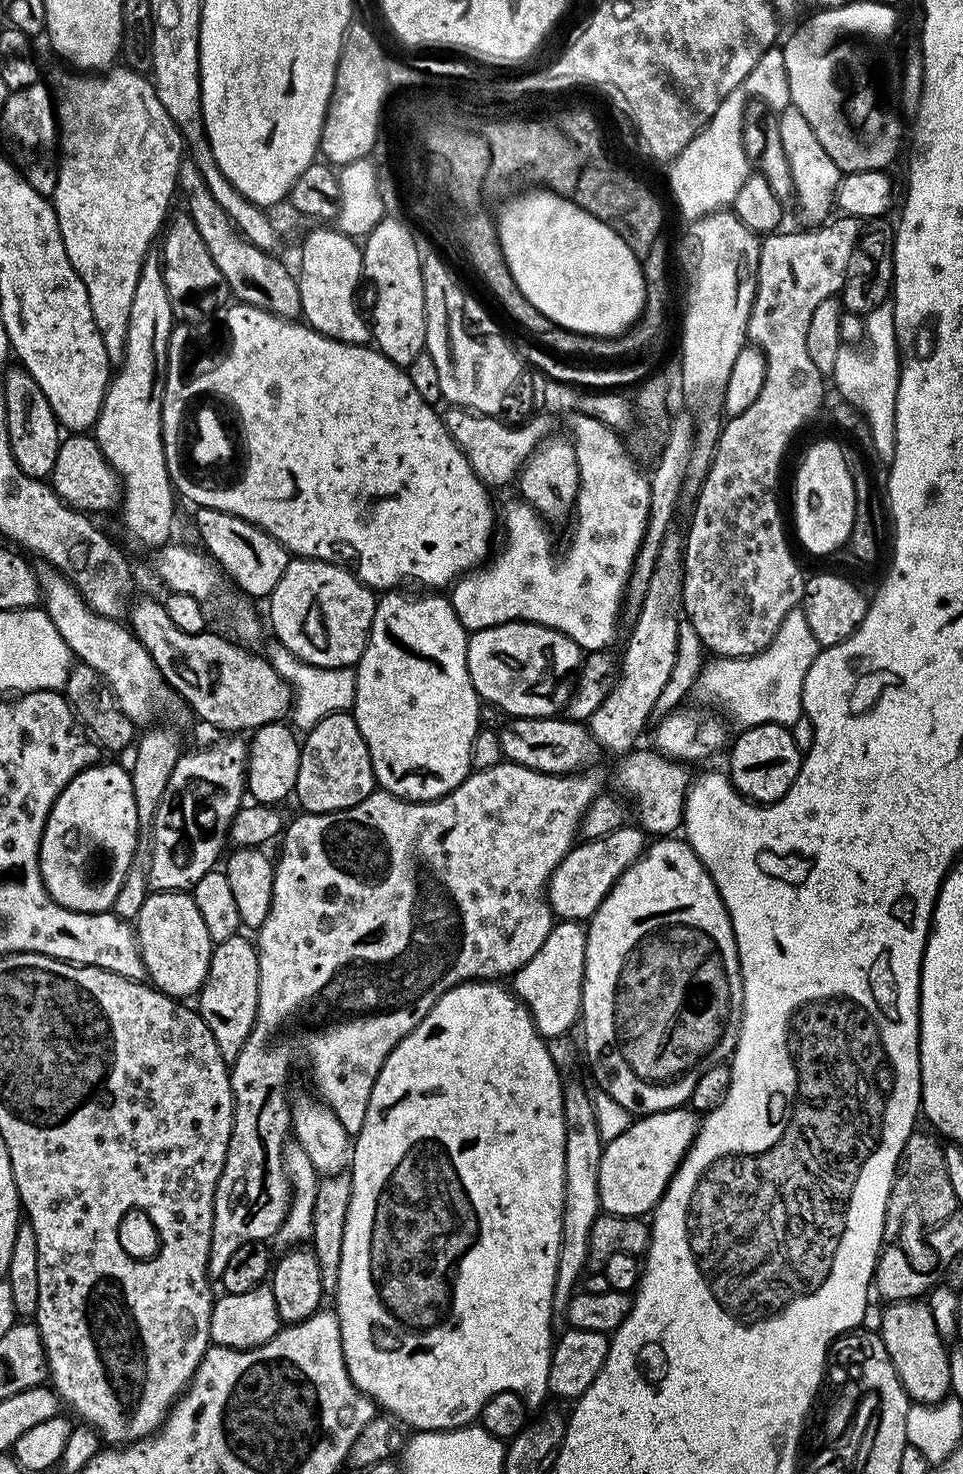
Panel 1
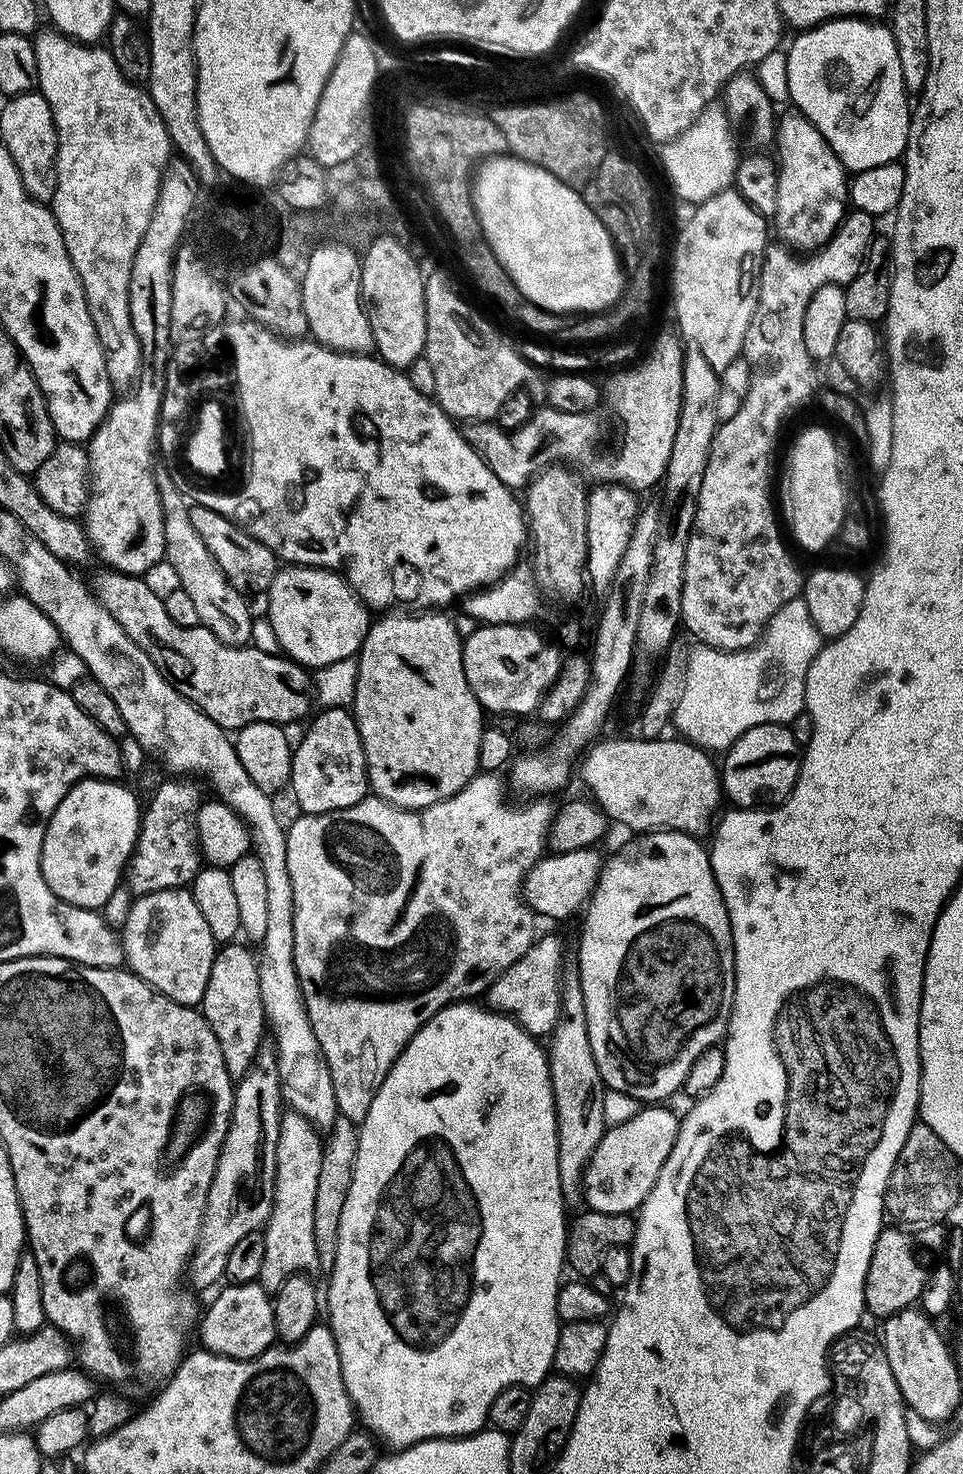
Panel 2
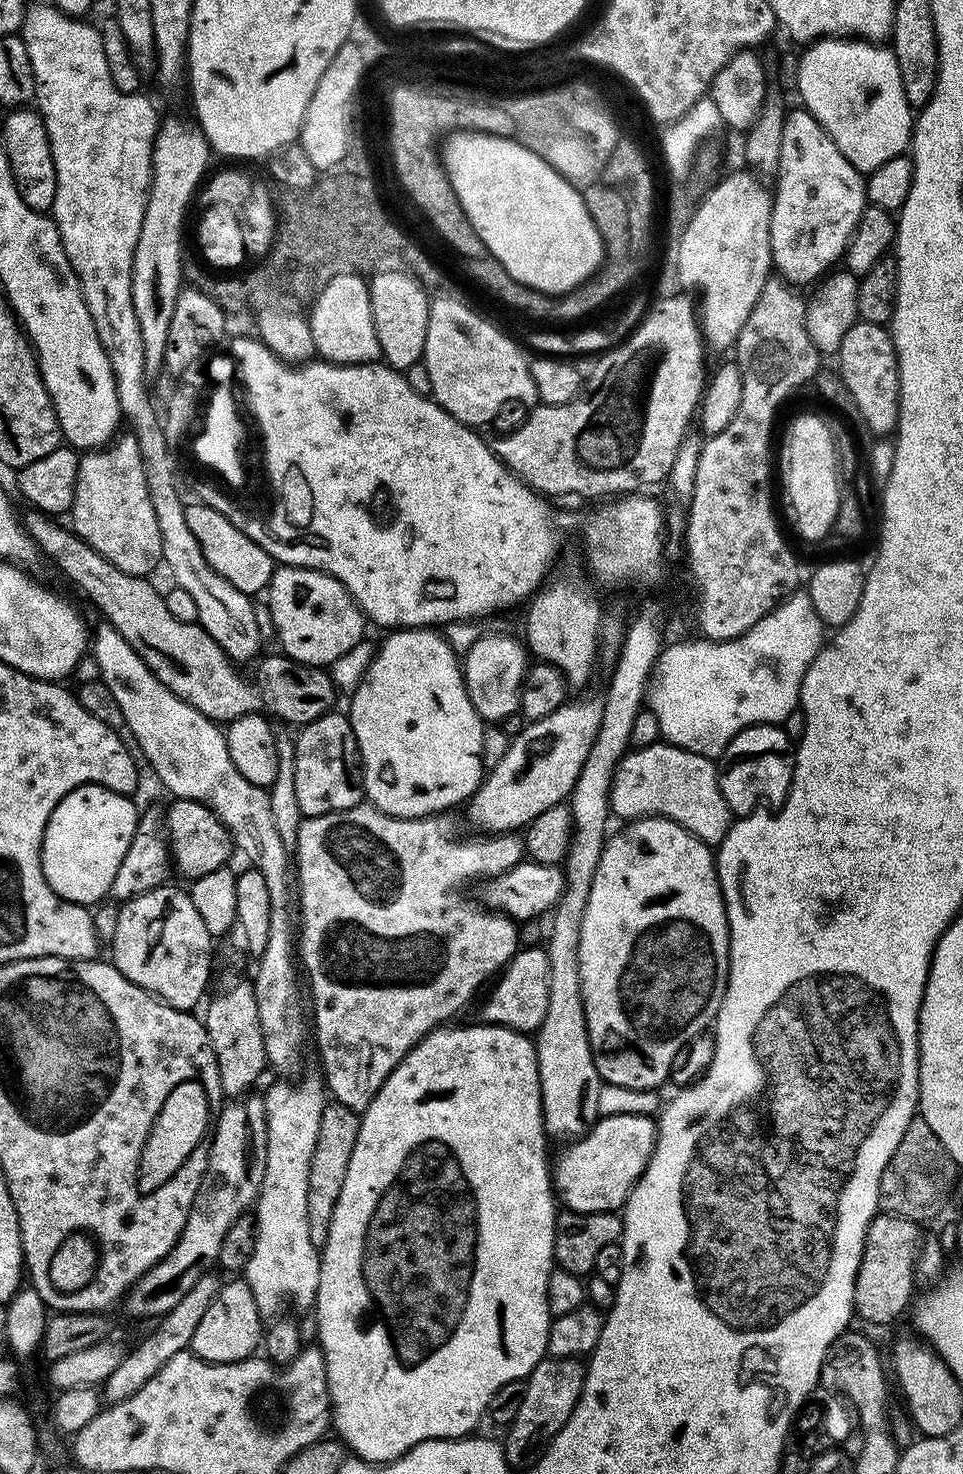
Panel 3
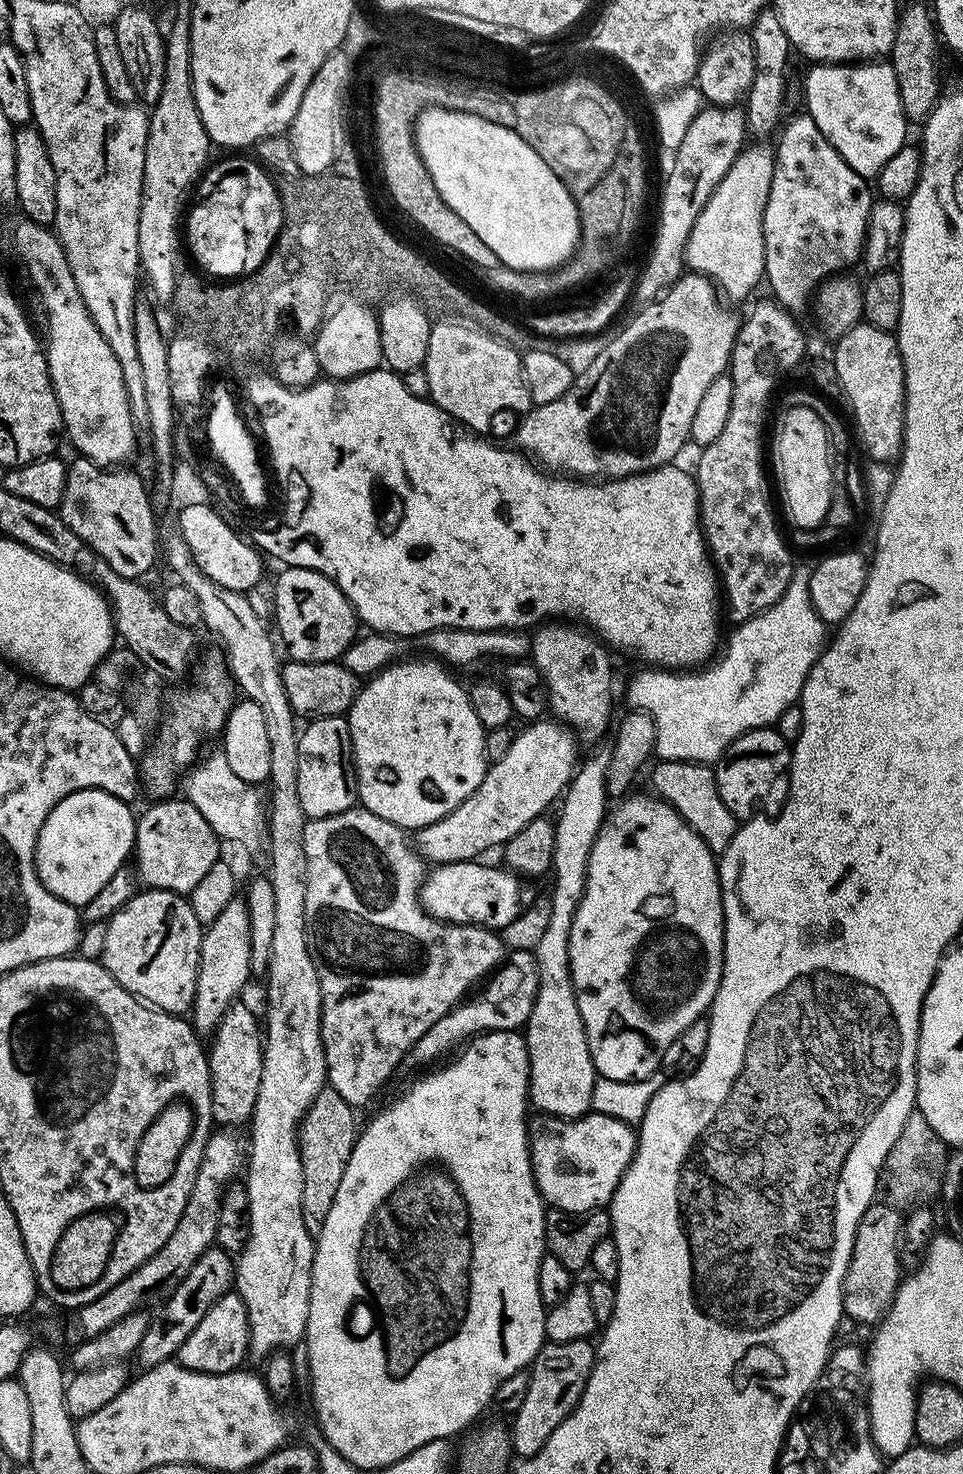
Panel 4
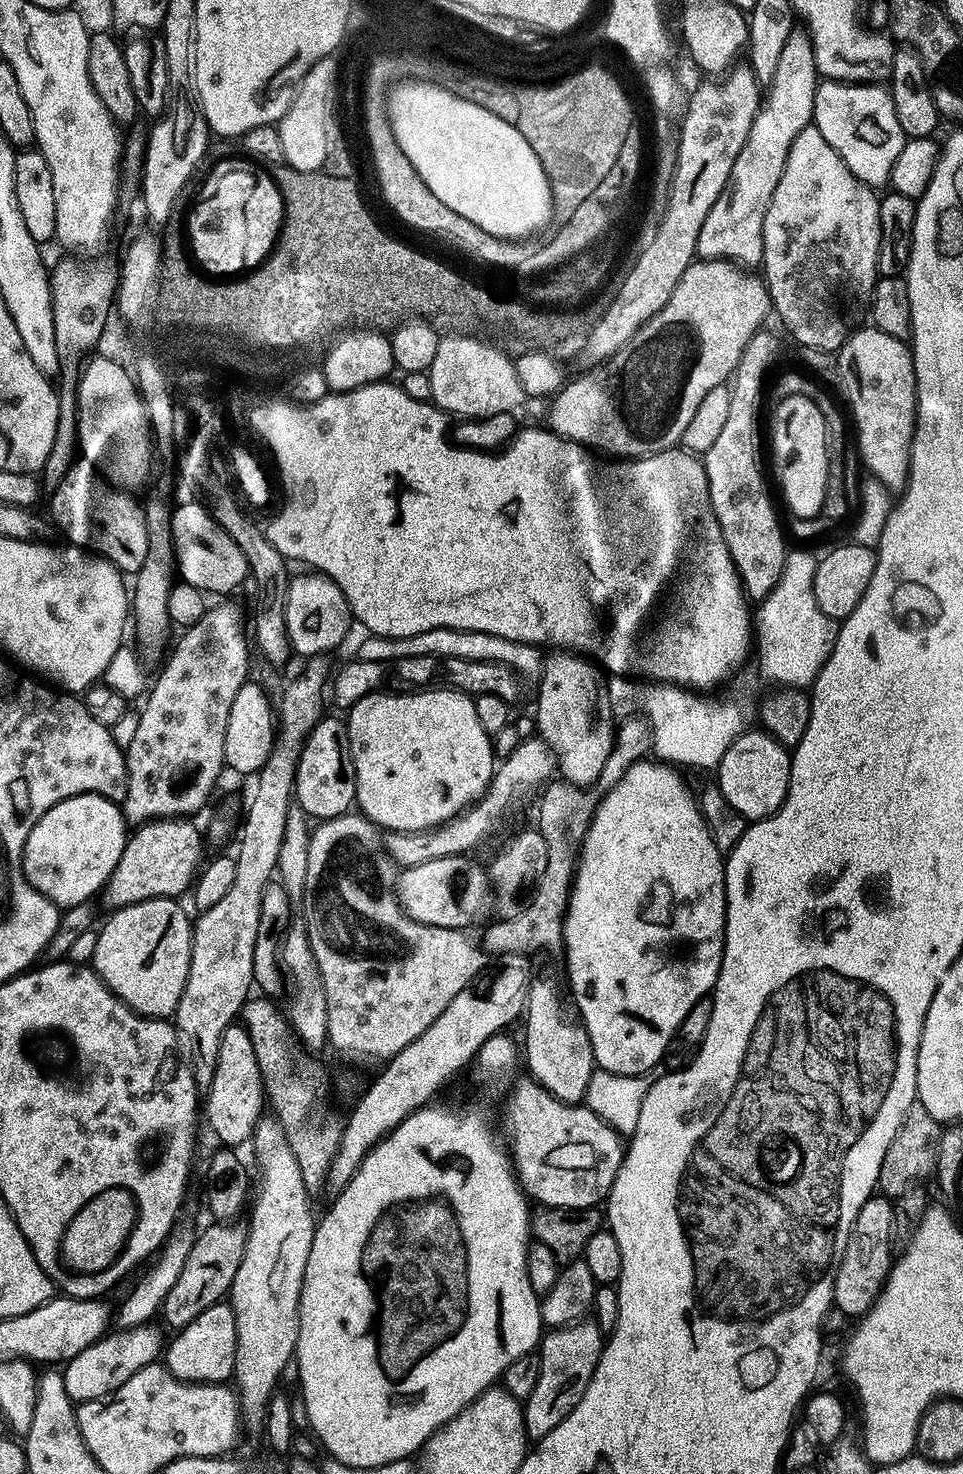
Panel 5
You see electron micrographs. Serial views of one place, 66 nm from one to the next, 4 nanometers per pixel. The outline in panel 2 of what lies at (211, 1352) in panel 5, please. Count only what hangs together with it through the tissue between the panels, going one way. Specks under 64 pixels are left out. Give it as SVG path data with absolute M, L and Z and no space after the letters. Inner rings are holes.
M259 1282L228 1284L212 1300L208 1309L203 1309L198 1320L200 1340L207 1351L235 1360L249 1360L265 1352L277 1343L274 1326L273 1297L269 1289Z

